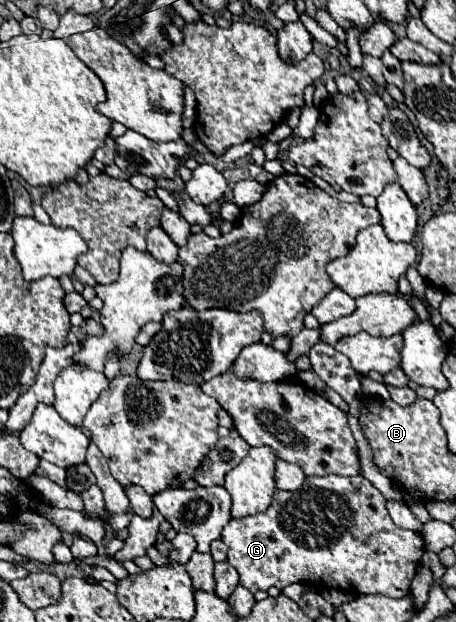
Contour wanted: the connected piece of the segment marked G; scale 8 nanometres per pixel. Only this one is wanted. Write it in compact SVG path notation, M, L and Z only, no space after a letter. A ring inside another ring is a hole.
M362 475L306 477L298 491L276 491L272 505L266 511L242 519L232 519L224 527L222 541L228 547L228 563L234 565L240 575L240 585L252 593L258 589L284 589L292 583L314 585L320 581L326 587L364 595L404 597L416 575L416 565L420 565L424 553L422 535L396 527L386 511L382 493Z

